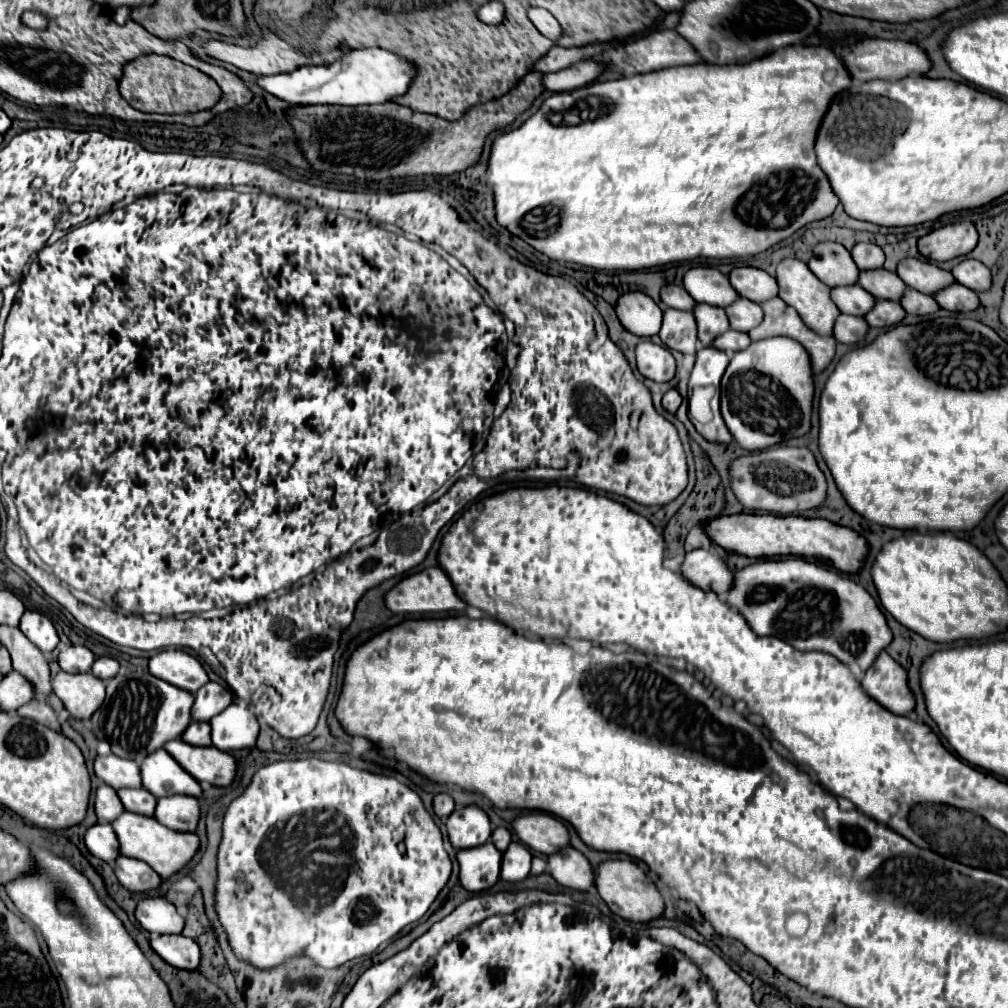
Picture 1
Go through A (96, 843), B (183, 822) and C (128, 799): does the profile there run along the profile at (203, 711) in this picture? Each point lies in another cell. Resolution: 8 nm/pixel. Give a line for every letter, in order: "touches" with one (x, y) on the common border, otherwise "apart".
A: apart
B: apart
C: apart

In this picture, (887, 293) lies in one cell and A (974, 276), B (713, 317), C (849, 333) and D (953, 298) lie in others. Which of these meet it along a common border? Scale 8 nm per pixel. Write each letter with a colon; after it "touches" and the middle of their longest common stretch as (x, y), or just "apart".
A: apart
B: apart
C: apart
D: apart

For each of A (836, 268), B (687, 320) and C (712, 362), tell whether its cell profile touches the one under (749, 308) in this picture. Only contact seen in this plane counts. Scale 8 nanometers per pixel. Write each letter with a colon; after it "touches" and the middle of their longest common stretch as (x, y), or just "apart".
A: apart
B: apart
C: apart

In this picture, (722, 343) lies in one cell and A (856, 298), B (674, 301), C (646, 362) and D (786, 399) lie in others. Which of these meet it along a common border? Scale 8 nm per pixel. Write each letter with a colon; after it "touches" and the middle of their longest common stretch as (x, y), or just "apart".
A: apart
B: apart
C: apart
D: touches (741, 350)

